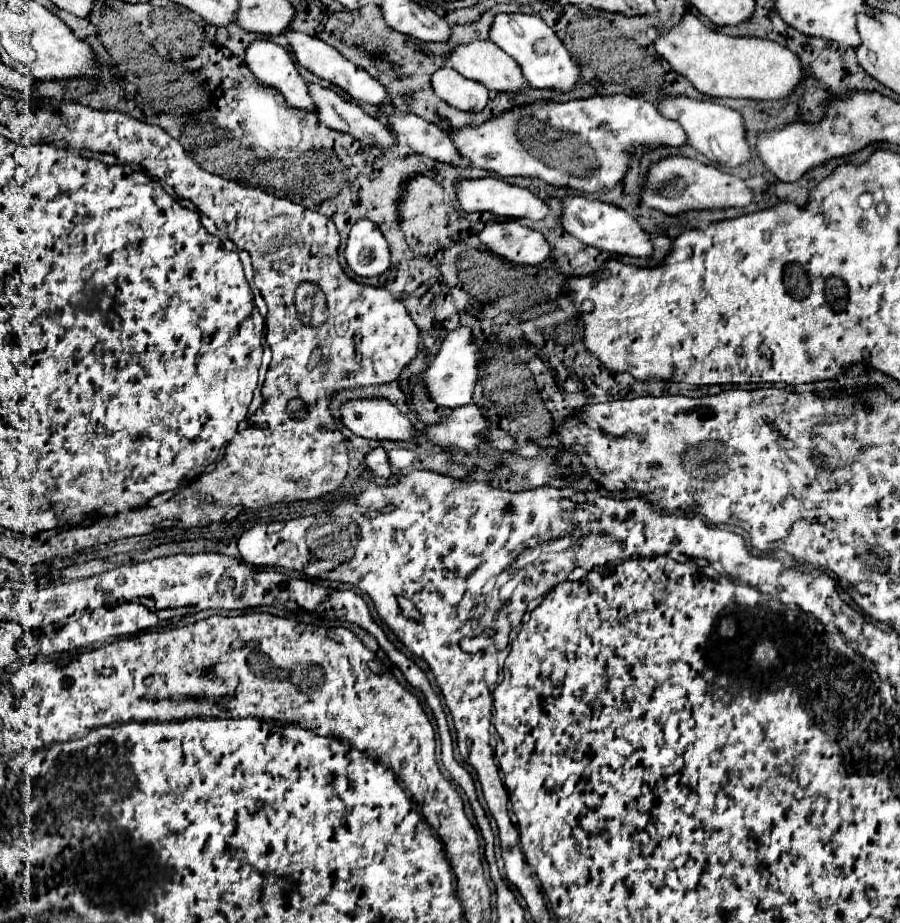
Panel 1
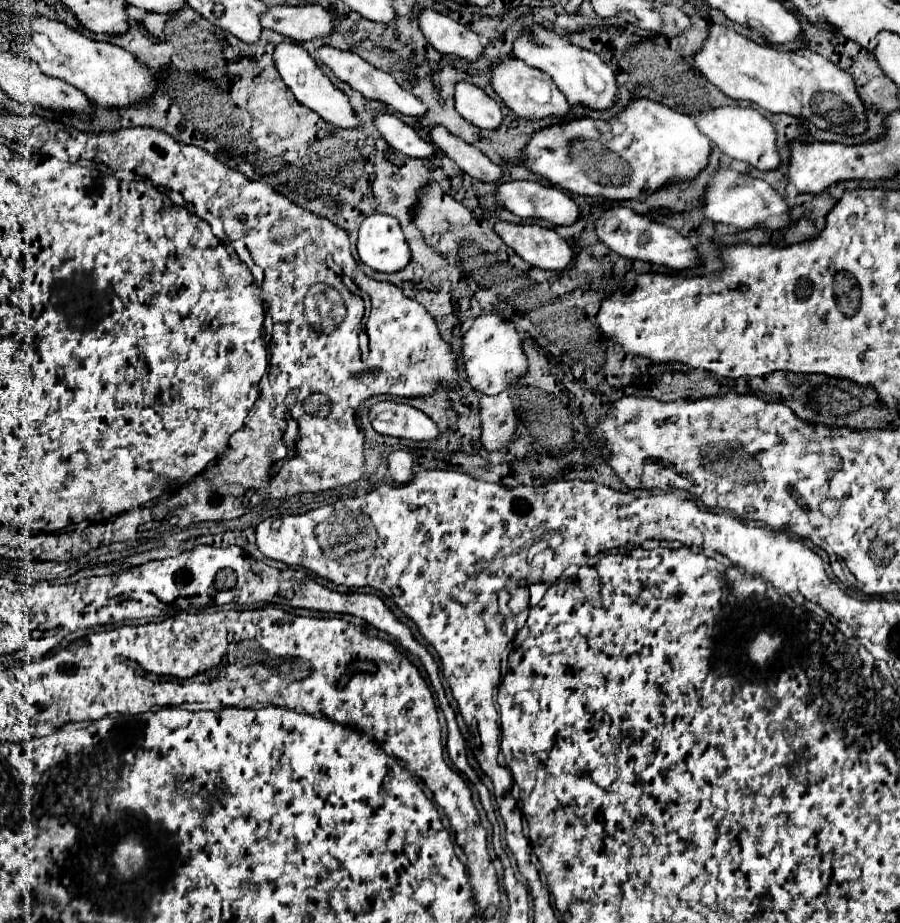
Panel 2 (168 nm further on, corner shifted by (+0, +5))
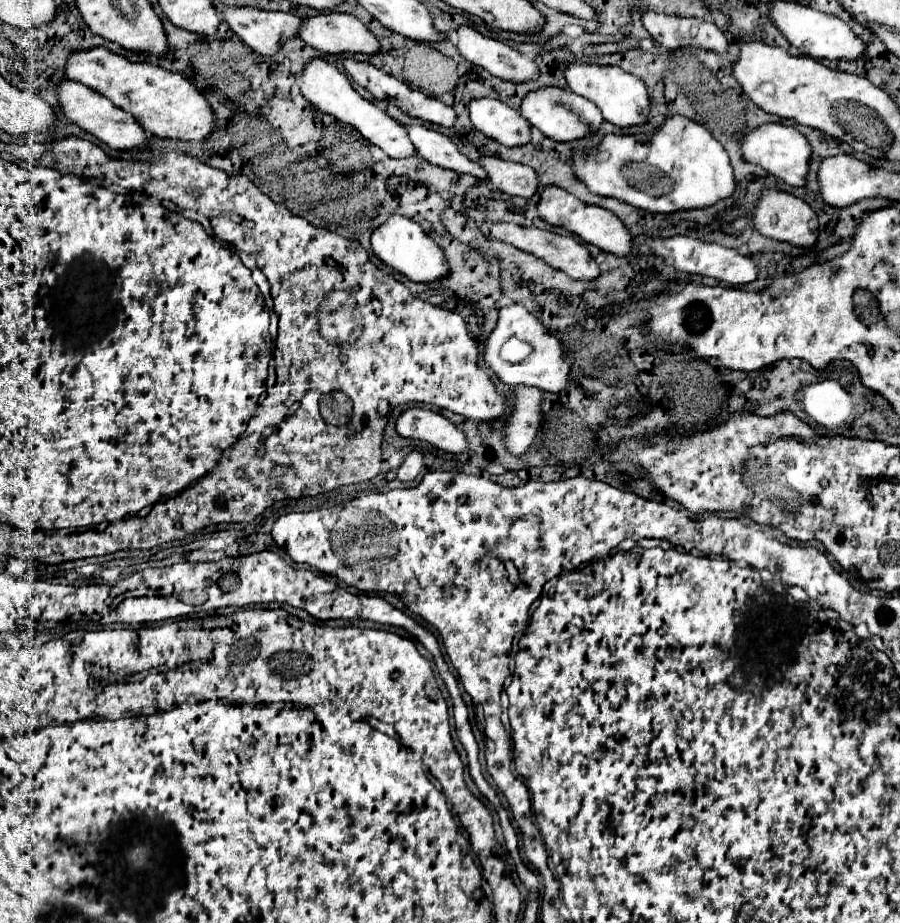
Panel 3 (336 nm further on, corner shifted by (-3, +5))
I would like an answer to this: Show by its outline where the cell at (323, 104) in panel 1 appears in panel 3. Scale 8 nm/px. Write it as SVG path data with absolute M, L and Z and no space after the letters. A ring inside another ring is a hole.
M410 125L406 127L406 133L408 133L408 139L414 143L416 153L424 157L428 163L486 179L486 173L482 171L482 167L476 161L466 159L450 141L450 137L434 129L428 129L424 125Z

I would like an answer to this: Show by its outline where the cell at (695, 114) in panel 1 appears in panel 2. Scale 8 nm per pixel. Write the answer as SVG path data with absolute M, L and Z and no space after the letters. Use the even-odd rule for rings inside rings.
M717 107L699 113L693 117L697 127L721 149L721 153L729 155L731 159L745 161L761 171L779 169L781 157L777 151L777 131L775 127L755 109L749 107Z

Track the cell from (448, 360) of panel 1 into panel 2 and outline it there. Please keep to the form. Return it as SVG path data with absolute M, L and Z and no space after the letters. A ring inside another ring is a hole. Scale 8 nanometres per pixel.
M483 313L475 319L473 327L463 335L461 361L465 361L469 383L485 395L505 391L527 373L527 355L521 347L521 339L513 323L499 313Z

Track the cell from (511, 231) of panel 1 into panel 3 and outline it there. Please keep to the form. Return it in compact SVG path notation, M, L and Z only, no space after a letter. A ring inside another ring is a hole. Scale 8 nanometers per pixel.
M494 223L490 235L498 241L510 243L510 245L526 251L526 253L536 255L538 259L546 261L554 269L564 271L572 279L594 279L600 273L598 263L592 259L588 249L570 235L558 235L558 233L546 231L546 229L536 229L536 227L520 227L520 225L514 225L514 223Z

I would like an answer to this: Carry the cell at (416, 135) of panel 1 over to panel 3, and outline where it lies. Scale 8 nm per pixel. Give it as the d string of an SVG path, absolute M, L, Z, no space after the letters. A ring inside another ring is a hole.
M482 155L478 161L488 175L488 183L492 183L496 189L508 195L520 195L528 199L540 191L534 171L522 163L504 161L498 157L488 157L488 155Z

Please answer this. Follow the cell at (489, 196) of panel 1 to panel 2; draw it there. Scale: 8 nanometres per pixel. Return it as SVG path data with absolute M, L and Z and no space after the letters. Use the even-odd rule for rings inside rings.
M537 181L503 183L495 197L521 219L545 219L553 225L573 225L581 217L579 205L565 191L545 187Z

